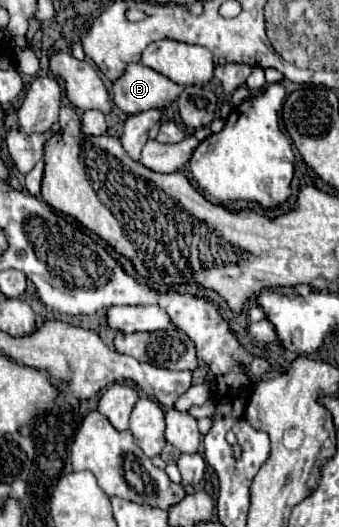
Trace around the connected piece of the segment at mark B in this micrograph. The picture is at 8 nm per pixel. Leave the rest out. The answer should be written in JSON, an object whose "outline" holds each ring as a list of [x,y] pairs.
{"outline":[[[133,64],[125,74],[113,82],[113,102],[125,114],[139,114],[151,108],[169,108],[182,92],[163,74],[147,68],[145,64]]]}

